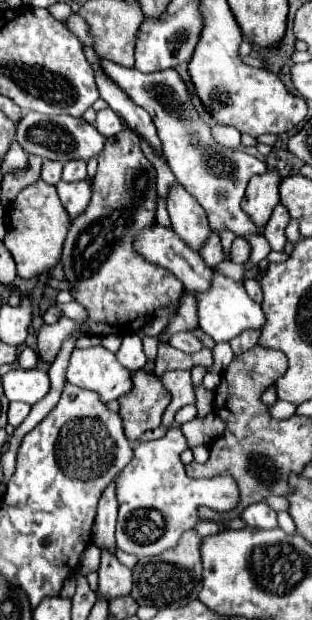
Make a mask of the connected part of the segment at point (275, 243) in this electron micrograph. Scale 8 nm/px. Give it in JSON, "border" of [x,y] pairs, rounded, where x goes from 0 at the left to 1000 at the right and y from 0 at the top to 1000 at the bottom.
{"border":[[[885,329],[865,352],[859,352],[859,358],[846,361],[846,384],[865,390],[872,403],[891,403],[891,406],[910,403],[910,394],[917,394],[910,368],[917,368],[923,358],[929,358],[929,348],[923,348],[917,332]]]}

